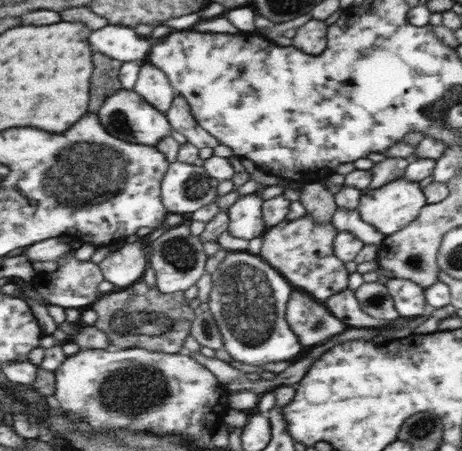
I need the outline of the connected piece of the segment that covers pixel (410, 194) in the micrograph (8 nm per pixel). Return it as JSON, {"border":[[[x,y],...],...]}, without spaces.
{"border":[[[403,177],[379,189],[363,191],[358,209],[365,223],[390,236],[418,217],[425,206],[423,194],[417,183]]]}

